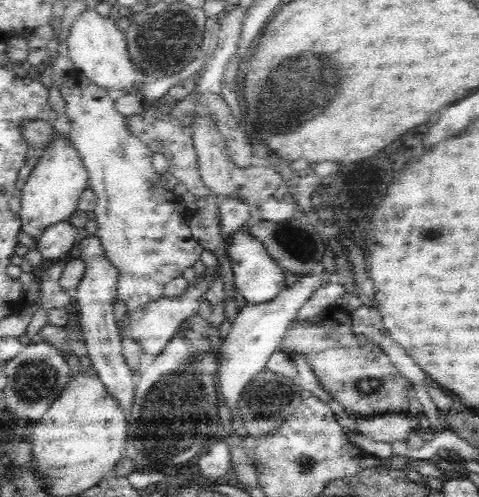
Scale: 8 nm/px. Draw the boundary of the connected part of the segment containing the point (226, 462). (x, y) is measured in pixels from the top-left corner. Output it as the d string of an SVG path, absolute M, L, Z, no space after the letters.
M219 435L215 439L207 451L199 454L198 470L206 476L206 478L221 478L225 480L229 478L231 470L231 452L229 443L224 435Z

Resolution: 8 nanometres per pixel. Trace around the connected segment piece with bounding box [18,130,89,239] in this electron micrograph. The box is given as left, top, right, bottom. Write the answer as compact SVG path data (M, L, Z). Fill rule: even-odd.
M52 131L49 141L40 152L38 159L34 159L32 172L29 174L21 196L21 210L18 217L21 220L21 228L26 234L34 239L44 230L45 226L53 222L68 220L70 215L77 209L77 200L82 191L88 186L88 173L80 158L78 149L70 141L69 135L60 135L58 131Z

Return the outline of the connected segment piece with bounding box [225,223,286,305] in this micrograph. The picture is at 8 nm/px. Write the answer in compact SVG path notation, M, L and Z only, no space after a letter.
M249 223L233 230L229 234L225 247L227 256L232 264L236 292L238 295L244 297L247 305L258 305L269 302L274 296L278 295L280 290L286 288L282 269L270 257L266 247L252 235Z

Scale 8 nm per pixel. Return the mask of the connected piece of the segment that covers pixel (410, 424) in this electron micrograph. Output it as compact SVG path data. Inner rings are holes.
M348 413L349 418L354 422L355 430L360 436L366 436L376 442L392 442L393 440L406 439L412 429L424 425L423 416L418 418L407 418L406 414L396 413L378 416L378 418L365 418L358 414ZM418 420L423 420L423 424L416 424Z

